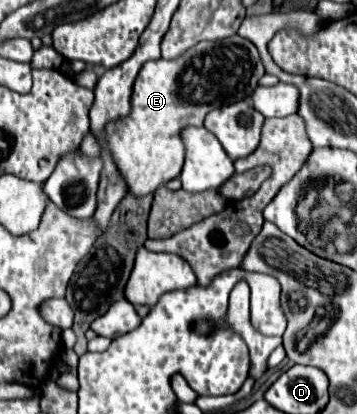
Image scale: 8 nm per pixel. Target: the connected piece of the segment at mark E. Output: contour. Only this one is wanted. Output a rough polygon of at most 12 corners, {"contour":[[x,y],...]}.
{"contour":[[237,34],[147,62],[107,150],[141,198],[177,178],[179,130],[249,98]]}

